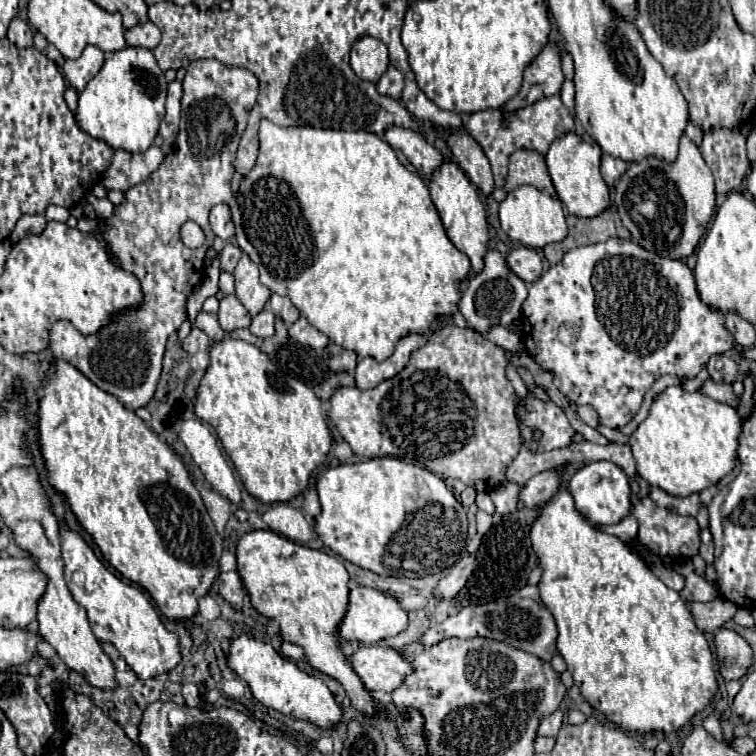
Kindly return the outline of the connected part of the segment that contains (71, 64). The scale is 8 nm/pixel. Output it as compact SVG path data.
M87 45L83 55L79 59L65 59L63 61L63 75L69 81L71 87L75 87L77 91L83 91L85 85L99 73L99 69L103 67L103 51L95 45Z

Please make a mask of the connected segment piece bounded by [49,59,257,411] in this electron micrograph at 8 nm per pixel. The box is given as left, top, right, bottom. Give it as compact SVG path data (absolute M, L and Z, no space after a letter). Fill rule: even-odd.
M215 59L193 61L187 67L187 73L183 79L181 125L179 125L179 135L177 135L177 149L165 157L165 161L153 173L153 177L129 189L125 193L125 201L121 205L115 205L113 215L109 219L103 219L95 231L97 239L105 243L105 249L111 255L111 261L139 279L141 291L143 291L143 303L115 313L111 321L93 335L79 333L65 319L59 319L51 325L49 347L53 355L69 361L87 379L91 379L99 389L115 395L129 411L145 407L151 401L159 375L161 375L161 361L163 361L167 337L175 333L181 327L181 323L187 319L187 311L185 311L187 297L203 281L203 275L205 275L203 257L205 257L205 251L213 245L213 237L215 237L209 227L207 215L213 205L225 203L227 199L233 197L233 191L231 191L231 175L235 171L233 161L237 155L239 139L245 131L247 115L253 109L255 99L257 99L257 77L251 71L245 71L239 67L231 69L231 67L221 65ZM185 221L195 221L203 229L205 233L203 247L189 249L181 243L179 229Z

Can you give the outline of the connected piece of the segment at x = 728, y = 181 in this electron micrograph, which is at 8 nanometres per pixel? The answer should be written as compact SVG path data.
M739 125L733 129L711 129L703 135L699 149L715 177L715 191L719 195L735 191L747 175L747 135L749 125Z

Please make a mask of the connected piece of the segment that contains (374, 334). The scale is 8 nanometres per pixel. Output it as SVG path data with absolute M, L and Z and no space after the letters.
M263 119L259 127L257 163L243 177L235 205L231 205L231 215L233 215L237 245L259 267L261 283L267 285L277 295L287 295L311 325L317 325L317 329L321 329L333 343L355 351L359 357L373 357L377 361L385 361L393 353L395 343L403 335L429 331L439 315L451 315L449 321L453 321L457 327L463 329L467 327L467 321L457 311L457 301L461 299L459 283L467 277L471 269L469 259L461 251L457 251L455 245L449 241L449 237L445 235L439 213L429 197L427 183L423 183L419 175L407 171L395 157L395 151L375 133L315 129L315 127L277 127L271 121Z

